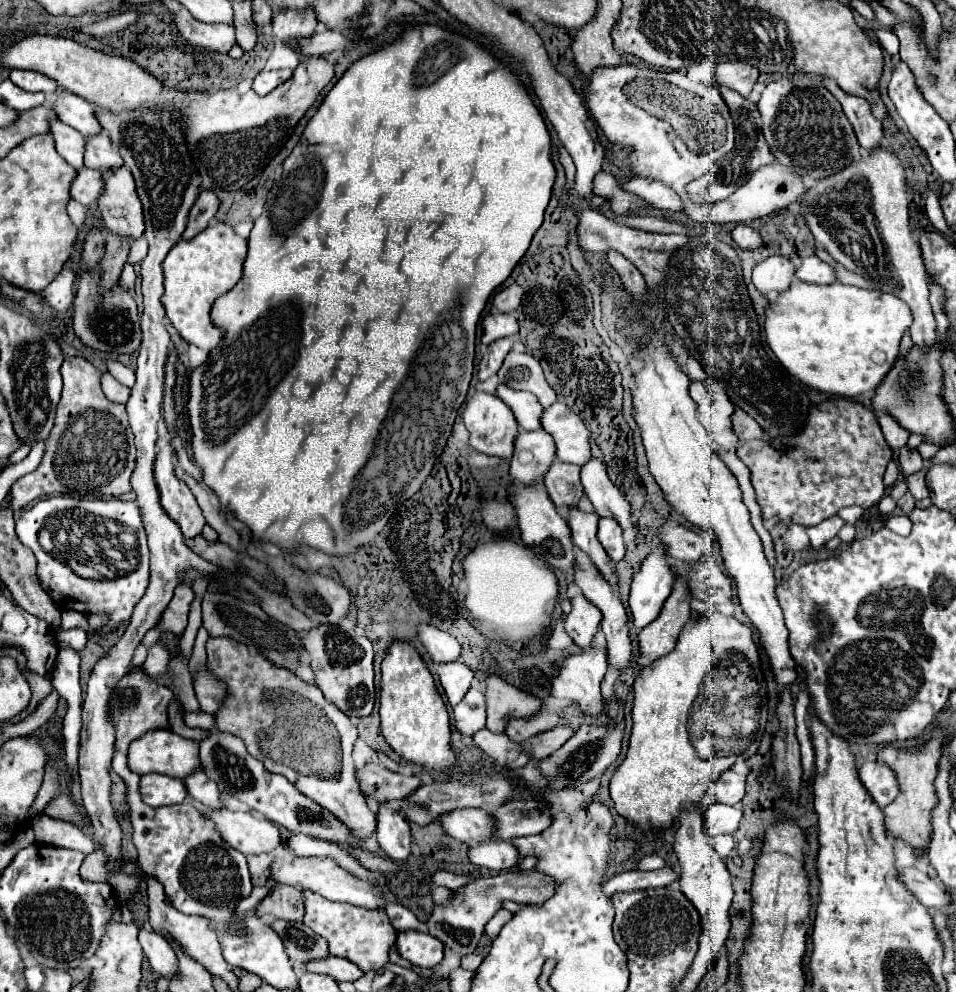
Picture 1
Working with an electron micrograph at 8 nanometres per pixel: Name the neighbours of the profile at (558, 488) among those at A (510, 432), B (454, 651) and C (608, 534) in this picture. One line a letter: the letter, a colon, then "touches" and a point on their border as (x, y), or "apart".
A: apart
B: apart
C: apart

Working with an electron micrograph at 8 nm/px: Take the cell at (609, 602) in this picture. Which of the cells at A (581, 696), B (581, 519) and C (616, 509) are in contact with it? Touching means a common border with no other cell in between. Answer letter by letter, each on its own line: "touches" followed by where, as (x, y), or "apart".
A: touches (607, 656)
B: touches (603, 575)
C: apart

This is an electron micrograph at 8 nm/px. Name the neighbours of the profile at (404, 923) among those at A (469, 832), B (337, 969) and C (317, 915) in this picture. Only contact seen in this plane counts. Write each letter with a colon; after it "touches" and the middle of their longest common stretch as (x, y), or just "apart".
A: apart
B: apart
C: touches (391, 921)

